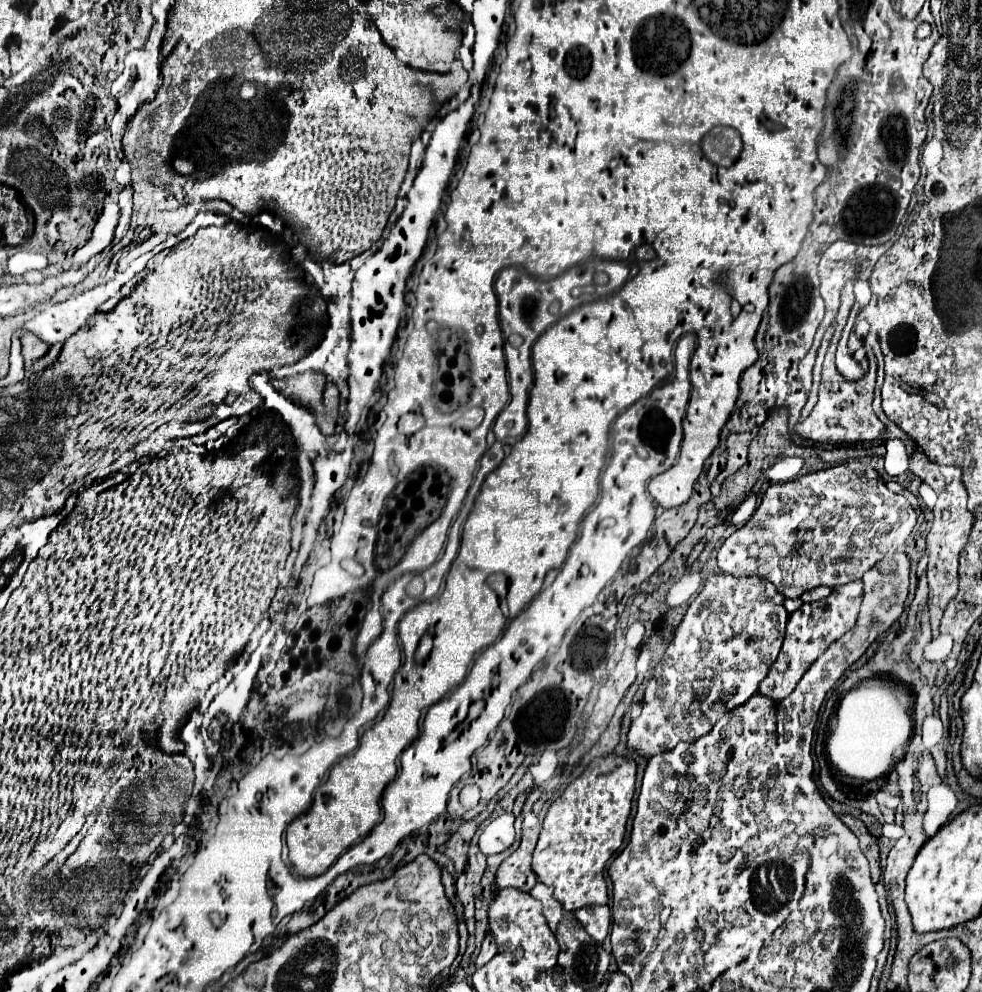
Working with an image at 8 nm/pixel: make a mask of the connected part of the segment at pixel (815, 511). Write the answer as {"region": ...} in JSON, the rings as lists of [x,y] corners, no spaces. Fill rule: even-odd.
{"region":[[[861,461],[839,463],[835,467],[807,473],[787,483],[771,485],[753,517],[727,537],[717,553],[717,565],[723,573],[735,577],[757,575],[771,581],[777,591],[789,599],[801,597],[805,591],[819,585],[837,587],[851,581],[859,581],[877,561],[889,557],[901,549],[913,527],[917,523],[917,513],[909,501],[887,489],[881,475]]]}

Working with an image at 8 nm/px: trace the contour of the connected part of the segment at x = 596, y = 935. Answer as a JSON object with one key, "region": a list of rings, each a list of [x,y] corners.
{"region":[[[607,905],[577,909],[577,911],[575,911],[575,917],[579,919],[579,923],[583,925],[583,929],[585,929],[595,941],[603,941],[603,939],[609,935],[611,911],[609,911]]]}

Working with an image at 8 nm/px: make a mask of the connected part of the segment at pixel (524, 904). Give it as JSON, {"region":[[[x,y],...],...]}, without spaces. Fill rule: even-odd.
{"region":[[[521,889],[499,891],[495,901],[489,905],[489,931],[499,945],[499,953],[507,953],[507,949],[501,949],[507,947],[507,939],[521,939],[521,961],[525,961],[529,969],[553,969],[557,965],[559,943],[541,913],[541,903],[529,893]]]}

